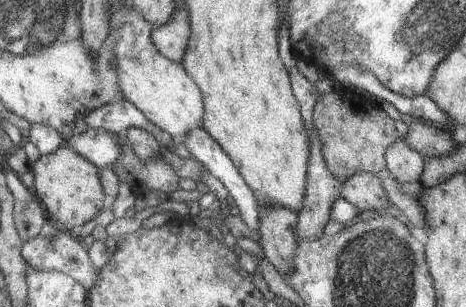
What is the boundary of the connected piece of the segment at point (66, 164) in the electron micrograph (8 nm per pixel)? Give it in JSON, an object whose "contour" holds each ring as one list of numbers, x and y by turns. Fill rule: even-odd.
{"contour":[[62,145,41,155,29,169,33,175,34,197,44,206,47,218,52,219,62,231,74,232,92,217,98,216,106,206,98,168,70,147]]}

